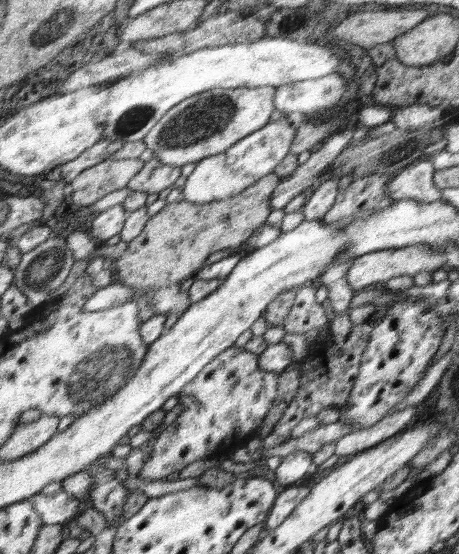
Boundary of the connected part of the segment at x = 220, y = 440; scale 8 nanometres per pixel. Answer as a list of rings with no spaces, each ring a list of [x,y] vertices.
[[[237,346],[227,348],[182,389],[182,399],[178,402],[183,406],[181,413],[155,439],[151,455],[141,466],[138,477],[147,482],[161,480],[196,460],[223,459],[237,448],[252,447],[249,438],[255,436],[253,432],[273,408],[277,384],[279,376],[275,372],[263,371],[260,355]]]

